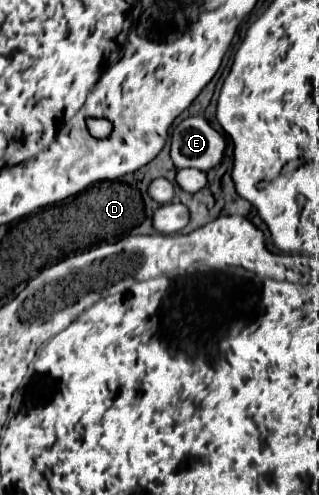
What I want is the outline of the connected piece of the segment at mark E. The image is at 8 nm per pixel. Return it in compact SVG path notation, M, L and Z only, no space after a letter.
M202 115L180 121L170 139L170 157L176 167L194 167L208 171L216 167L224 155L226 143Z

